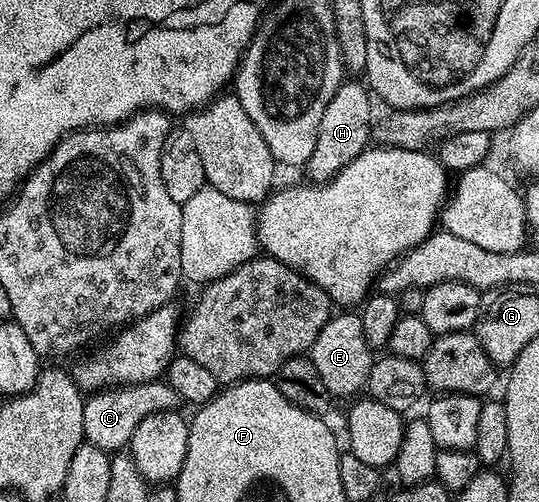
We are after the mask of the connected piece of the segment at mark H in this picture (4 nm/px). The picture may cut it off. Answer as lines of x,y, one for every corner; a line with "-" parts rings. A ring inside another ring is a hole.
346,80
331,95
331,103
327,103
327,111
323,111
323,119
319,119
319,135
315,139
315,151
311,151
311,159
307,166
308,180
313,183
325,183
335,176
347,163
356,159
364,149
370,148
370,128
375,121
373,109
369,106
371,93
360,85
360,80

